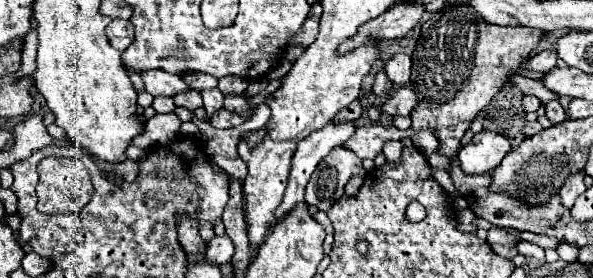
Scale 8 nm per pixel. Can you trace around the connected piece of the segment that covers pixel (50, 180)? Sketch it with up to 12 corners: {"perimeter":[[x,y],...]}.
{"perimeter":[[80,159],[38,165],[38,209],[76,213],[94,193]]}

